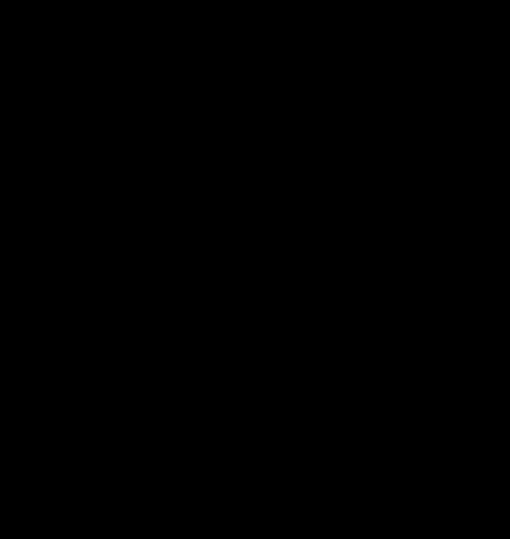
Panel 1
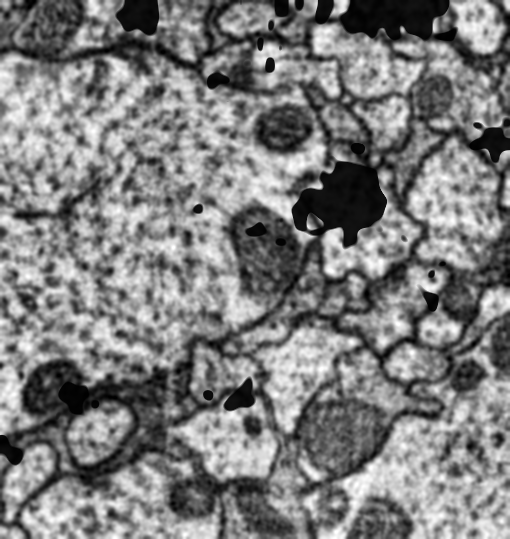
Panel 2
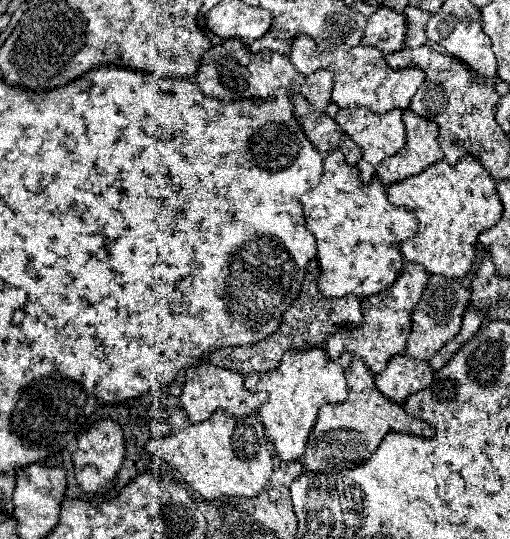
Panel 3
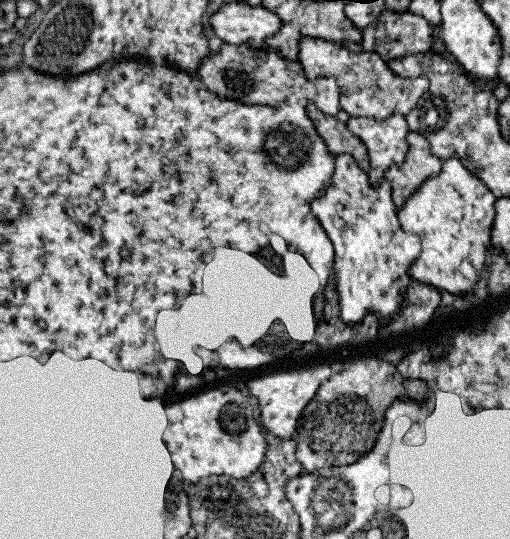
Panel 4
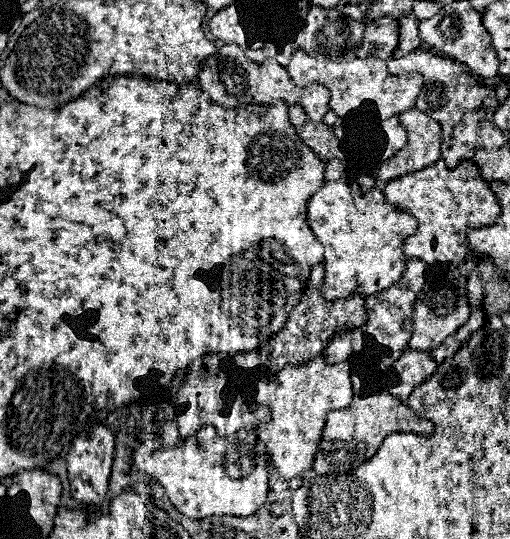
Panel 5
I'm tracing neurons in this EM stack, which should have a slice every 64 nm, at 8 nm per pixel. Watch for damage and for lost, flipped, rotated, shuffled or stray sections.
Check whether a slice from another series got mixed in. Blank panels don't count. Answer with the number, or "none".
none

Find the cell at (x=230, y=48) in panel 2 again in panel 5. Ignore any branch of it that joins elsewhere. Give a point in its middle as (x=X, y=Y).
(x=229, y=79)

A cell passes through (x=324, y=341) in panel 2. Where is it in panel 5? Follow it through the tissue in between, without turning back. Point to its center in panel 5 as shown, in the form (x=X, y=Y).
(x=302, y=397)

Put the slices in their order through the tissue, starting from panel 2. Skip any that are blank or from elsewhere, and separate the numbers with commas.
2, 4, 3, 5

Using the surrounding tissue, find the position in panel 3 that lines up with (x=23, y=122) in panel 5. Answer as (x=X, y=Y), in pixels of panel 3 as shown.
(x=19, y=114)

